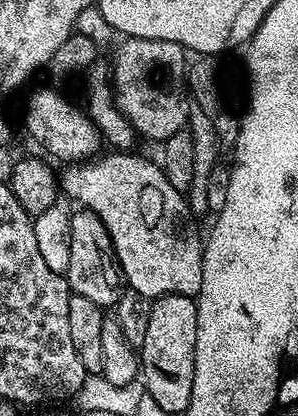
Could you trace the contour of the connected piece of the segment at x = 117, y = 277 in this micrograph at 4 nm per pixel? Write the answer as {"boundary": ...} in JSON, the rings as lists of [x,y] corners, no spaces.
{"boundary":[[[74,211],[69,217],[71,222],[71,258],[67,270],[63,273],[69,282],[69,289],[74,296],[91,298],[103,310],[109,310],[117,303],[123,288],[121,267],[113,249],[111,238],[107,234],[107,226],[94,212]]]}

